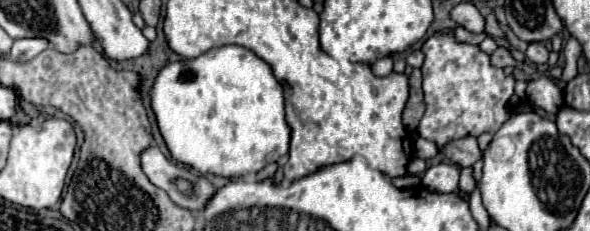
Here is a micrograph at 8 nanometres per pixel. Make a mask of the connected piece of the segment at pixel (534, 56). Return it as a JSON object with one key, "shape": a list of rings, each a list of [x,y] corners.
{"shape":[[[531,43],[525,55],[527,55],[527,59],[529,59],[533,65],[547,63],[547,59],[549,59],[549,51],[545,49],[545,45],[543,45],[543,43]]]}

